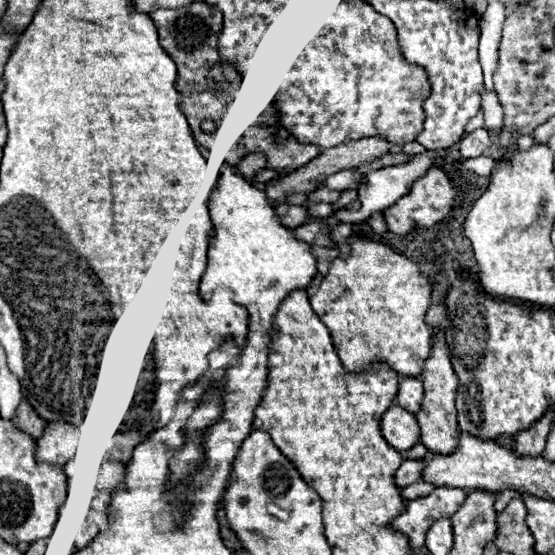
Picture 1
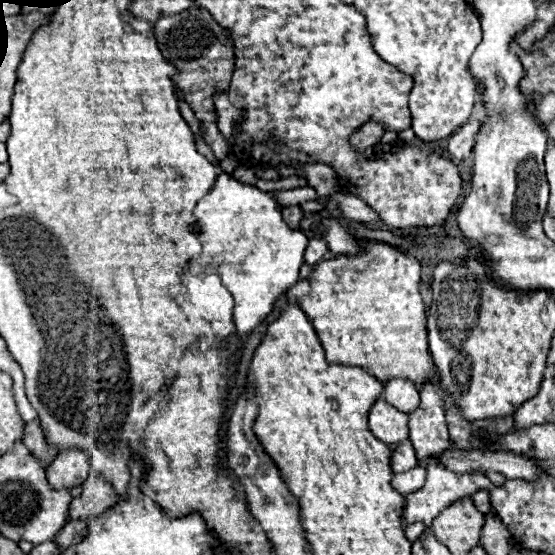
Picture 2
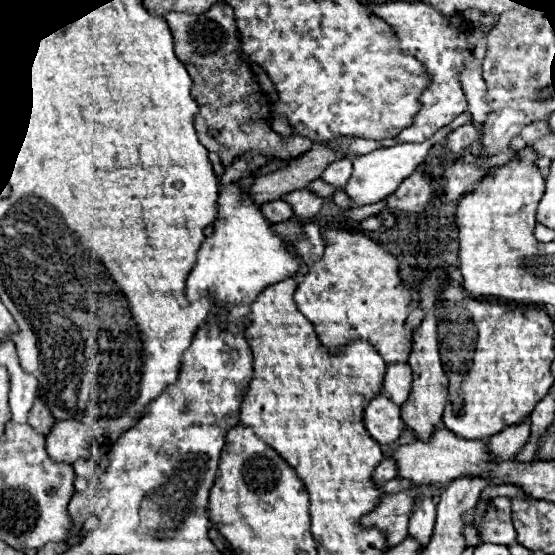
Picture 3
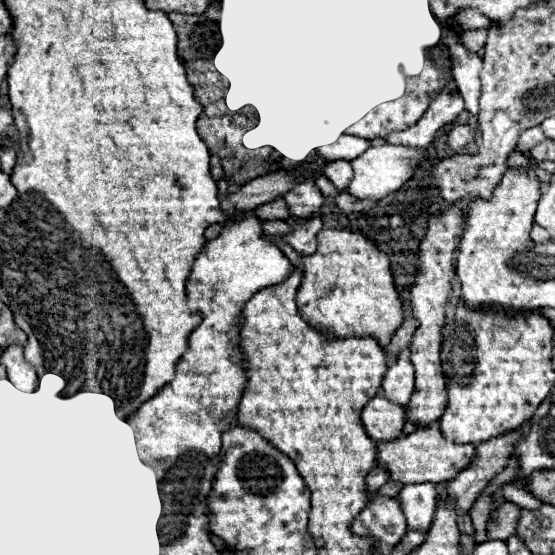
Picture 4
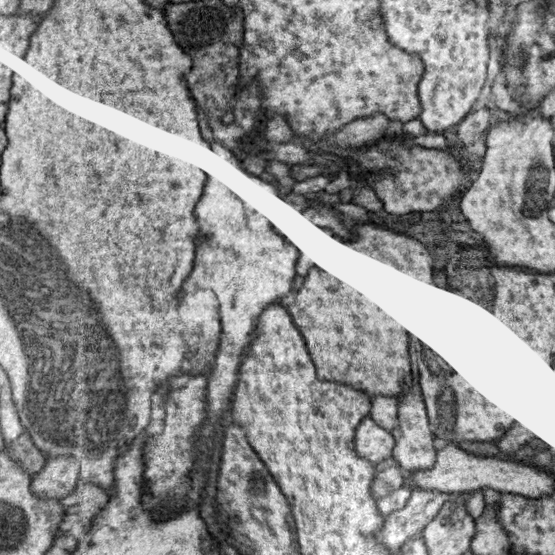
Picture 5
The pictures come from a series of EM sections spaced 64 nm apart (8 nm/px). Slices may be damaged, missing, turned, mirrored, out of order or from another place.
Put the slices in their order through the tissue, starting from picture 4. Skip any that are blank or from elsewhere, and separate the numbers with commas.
4, 3, 1, 5, 2

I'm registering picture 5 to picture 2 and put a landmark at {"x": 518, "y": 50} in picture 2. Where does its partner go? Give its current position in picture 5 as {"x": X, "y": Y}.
{"x": 528, "y": 34}

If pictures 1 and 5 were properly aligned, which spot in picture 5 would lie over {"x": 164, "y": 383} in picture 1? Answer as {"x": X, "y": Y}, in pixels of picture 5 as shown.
{"x": 136, "y": 389}

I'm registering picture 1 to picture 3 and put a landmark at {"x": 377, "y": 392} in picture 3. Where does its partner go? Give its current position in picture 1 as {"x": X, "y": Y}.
{"x": 392, "y": 399}

